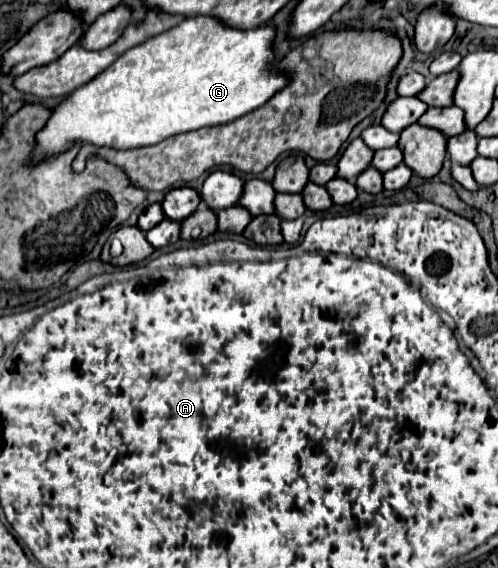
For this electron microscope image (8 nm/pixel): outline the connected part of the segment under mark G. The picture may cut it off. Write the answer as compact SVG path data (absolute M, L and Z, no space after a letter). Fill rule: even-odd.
M207 17L185 19L169 31L149 37L147 41L127 49L103 73L75 89L59 105L53 107L47 125L35 135L35 151L29 159L31 167L45 159L61 155L75 143L113 147L117 150L150 146L179 133L225 125L241 115L255 111L289 81L285 75L271 69L275 65L275 55L271 51L273 37L273 25L263 25L251 31L235 31Z

